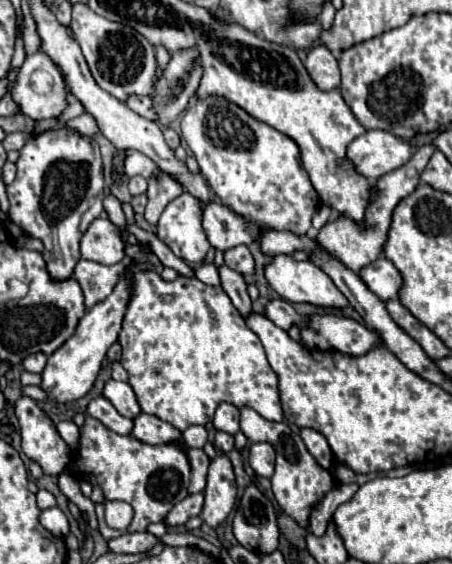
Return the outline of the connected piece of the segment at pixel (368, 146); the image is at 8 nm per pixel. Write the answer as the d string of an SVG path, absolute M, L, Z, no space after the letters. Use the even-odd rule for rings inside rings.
M365 131L357 139L353 139L347 147L347 159L355 167L355 171L371 181L379 179L381 175L401 167L411 159L417 149L387 133L387 131Z

